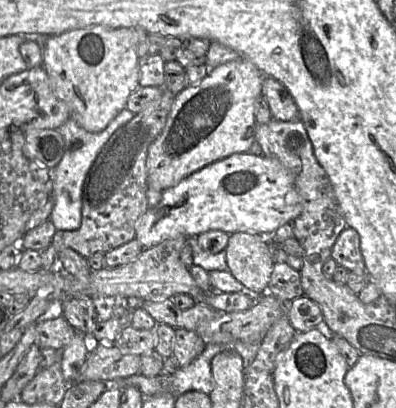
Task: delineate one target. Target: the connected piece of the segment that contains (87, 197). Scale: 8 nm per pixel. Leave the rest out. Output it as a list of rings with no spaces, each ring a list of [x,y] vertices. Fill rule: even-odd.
[[[165,86],[161,88],[161,91],[162,94],[159,98],[150,102],[143,111],[135,114],[129,122],[119,127],[97,155],[83,183],[80,227],[73,231],[56,230],[52,237],[51,244],[55,247],[58,258],[59,254],[67,248],[88,258],[96,252],[111,251],[136,237],[135,223],[149,208],[146,171],[148,148],[162,132],[175,100],[175,95]]]

